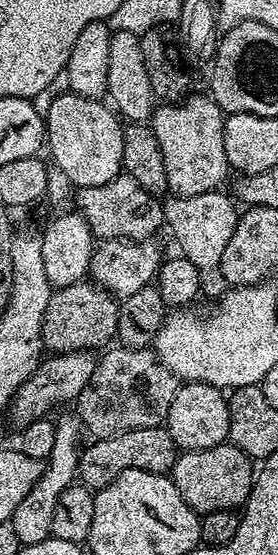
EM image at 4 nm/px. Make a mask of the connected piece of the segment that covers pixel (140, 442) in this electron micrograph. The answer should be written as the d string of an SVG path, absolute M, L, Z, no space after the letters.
M162 425L123 431L108 438L96 438L91 444L88 450L84 449L79 455L77 478L92 492L105 488L126 470L144 470L154 474L170 475L177 457L173 436Z

